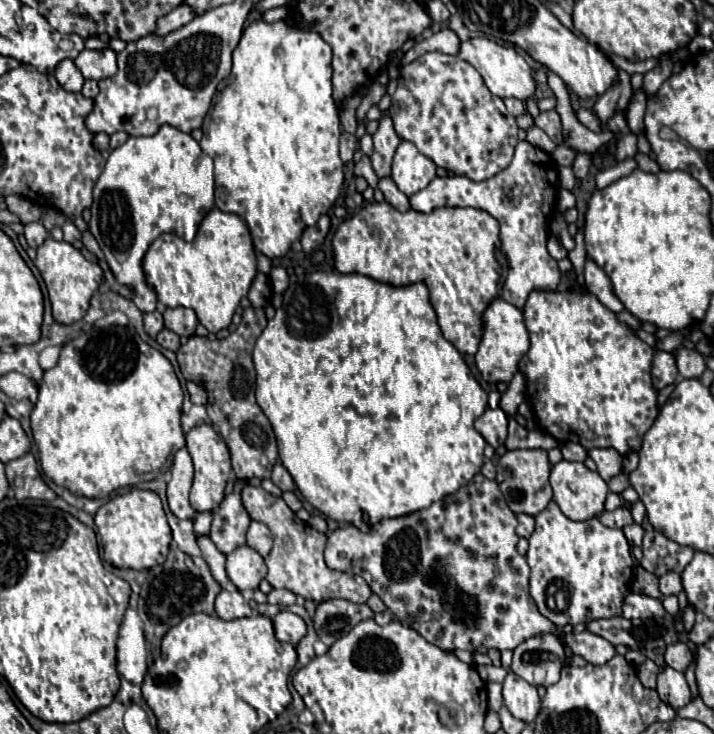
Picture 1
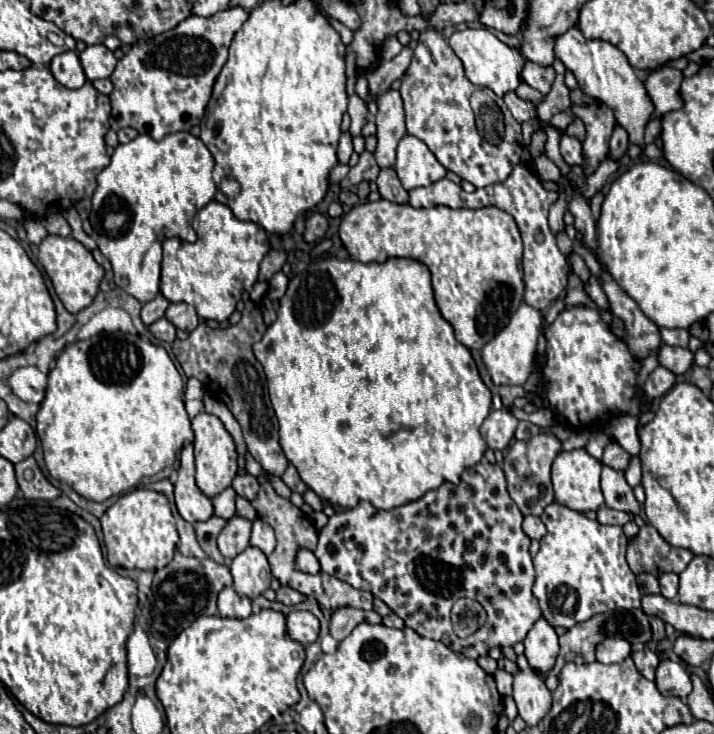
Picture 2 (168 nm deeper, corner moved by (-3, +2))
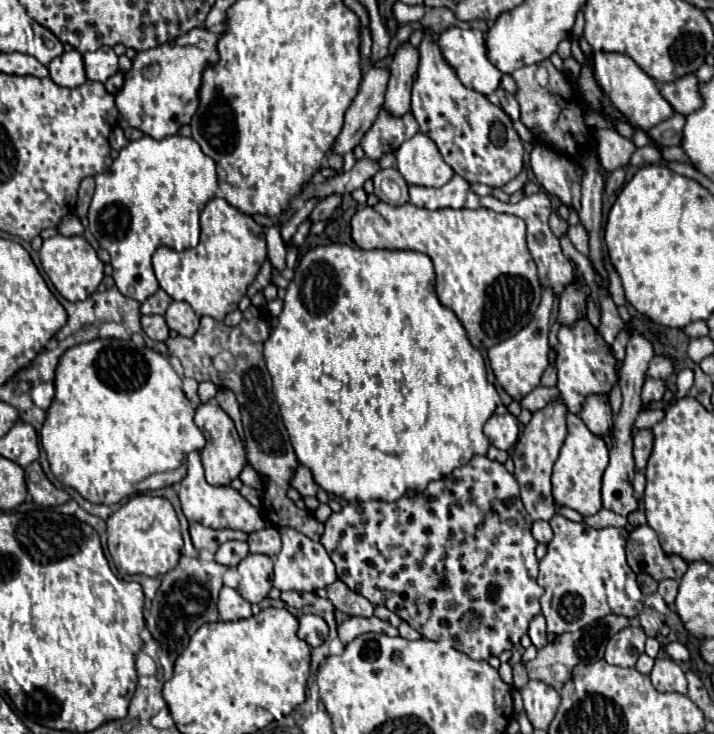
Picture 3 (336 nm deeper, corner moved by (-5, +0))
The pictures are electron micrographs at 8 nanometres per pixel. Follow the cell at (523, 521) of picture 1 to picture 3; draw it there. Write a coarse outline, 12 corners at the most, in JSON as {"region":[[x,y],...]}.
{"region":[[534,521],[532,535],[538,543],[552,541],[548,521]]}

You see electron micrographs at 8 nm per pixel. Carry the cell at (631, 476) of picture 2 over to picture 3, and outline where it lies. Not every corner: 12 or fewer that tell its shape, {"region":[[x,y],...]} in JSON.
{"region":[[652,429],[634,435],[636,469],[644,471],[652,453]]}

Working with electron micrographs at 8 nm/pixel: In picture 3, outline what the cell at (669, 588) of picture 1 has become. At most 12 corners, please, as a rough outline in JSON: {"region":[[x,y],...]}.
{"region":[[674,579],[660,581],[658,593],[672,607],[678,581]]}

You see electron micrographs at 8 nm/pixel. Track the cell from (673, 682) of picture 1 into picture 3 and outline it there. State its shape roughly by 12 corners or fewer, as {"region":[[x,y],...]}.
{"region":[[656,659],[650,671],[660,693],[686,695],[684,671],[672,659]]}

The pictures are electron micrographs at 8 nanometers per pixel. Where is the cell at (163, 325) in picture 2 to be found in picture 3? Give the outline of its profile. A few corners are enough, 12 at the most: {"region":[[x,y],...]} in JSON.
{"region":[[142,315],[144,333],[166,341],[170,329],[162,315]]}

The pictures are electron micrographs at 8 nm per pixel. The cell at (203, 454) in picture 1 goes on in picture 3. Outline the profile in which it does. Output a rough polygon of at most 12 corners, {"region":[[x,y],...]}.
{"region":[[206,401],[194,421],[210,485],[230,485],[246,465],[228,413]]}

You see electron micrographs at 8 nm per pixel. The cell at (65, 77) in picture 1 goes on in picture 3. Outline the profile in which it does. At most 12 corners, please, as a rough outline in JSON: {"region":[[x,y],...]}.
{"region":[[72,49],[48,65],[60,87],[80,87],[86,81],[82,55]]}

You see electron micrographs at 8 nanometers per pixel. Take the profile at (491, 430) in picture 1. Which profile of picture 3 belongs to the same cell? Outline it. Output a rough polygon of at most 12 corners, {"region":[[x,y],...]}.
{"region":[[492,415],[484,435],[508,451],[518,441],[518,419]]}

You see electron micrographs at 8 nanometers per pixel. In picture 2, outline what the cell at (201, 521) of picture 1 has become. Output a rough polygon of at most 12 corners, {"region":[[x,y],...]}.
{"region":[[228,487],[212,499],[214,515],[232,517],[236,513],[234,489]]}

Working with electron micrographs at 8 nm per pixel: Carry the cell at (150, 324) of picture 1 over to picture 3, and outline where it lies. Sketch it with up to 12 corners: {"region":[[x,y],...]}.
{"region":[[164,289],[140,305],[144,315],[164,315],[172,297]]}

